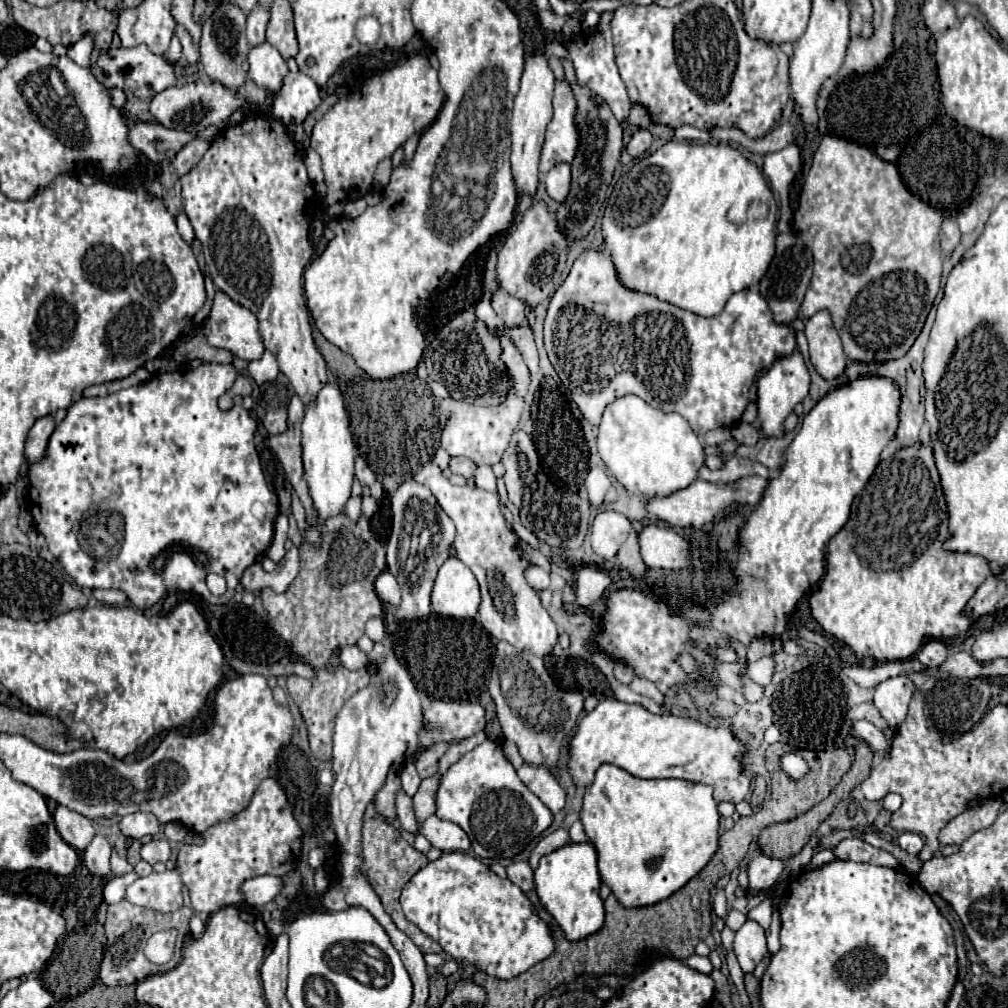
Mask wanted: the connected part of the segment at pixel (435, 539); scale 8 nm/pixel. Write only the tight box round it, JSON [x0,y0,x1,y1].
[387,478,455,630]

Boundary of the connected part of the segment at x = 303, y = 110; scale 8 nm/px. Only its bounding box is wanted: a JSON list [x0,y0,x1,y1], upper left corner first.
[273,74,319,124]

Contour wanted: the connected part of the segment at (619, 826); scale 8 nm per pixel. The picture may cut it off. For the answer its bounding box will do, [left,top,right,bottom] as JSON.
[581,764,719,906]

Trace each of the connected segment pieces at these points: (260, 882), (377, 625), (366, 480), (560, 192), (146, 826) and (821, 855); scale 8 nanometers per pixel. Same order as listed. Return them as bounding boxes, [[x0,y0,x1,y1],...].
[[243,876,283,906],[365,618,385,642],[355,456,375,486],[545,164,571,202],[119,812,159,838],[809,850,837,870]]

